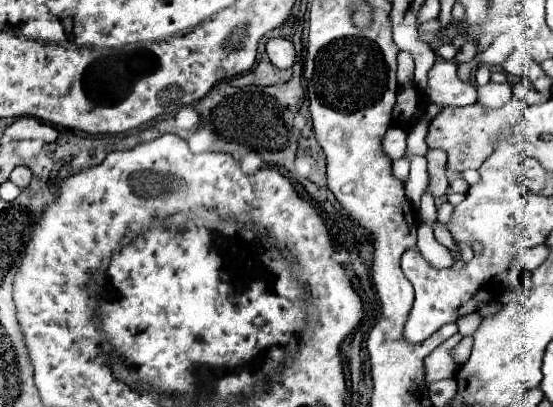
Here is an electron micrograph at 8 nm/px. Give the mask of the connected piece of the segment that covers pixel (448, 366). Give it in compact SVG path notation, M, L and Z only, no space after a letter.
M455 334L453 338L449 338L447 342L443 342L433 354L429 354L425 358L425 386L431 386L433 382L439 380L447 380L453 378L457 372L457 366L451 358L451 350L453 346L461 340L461 334Z

